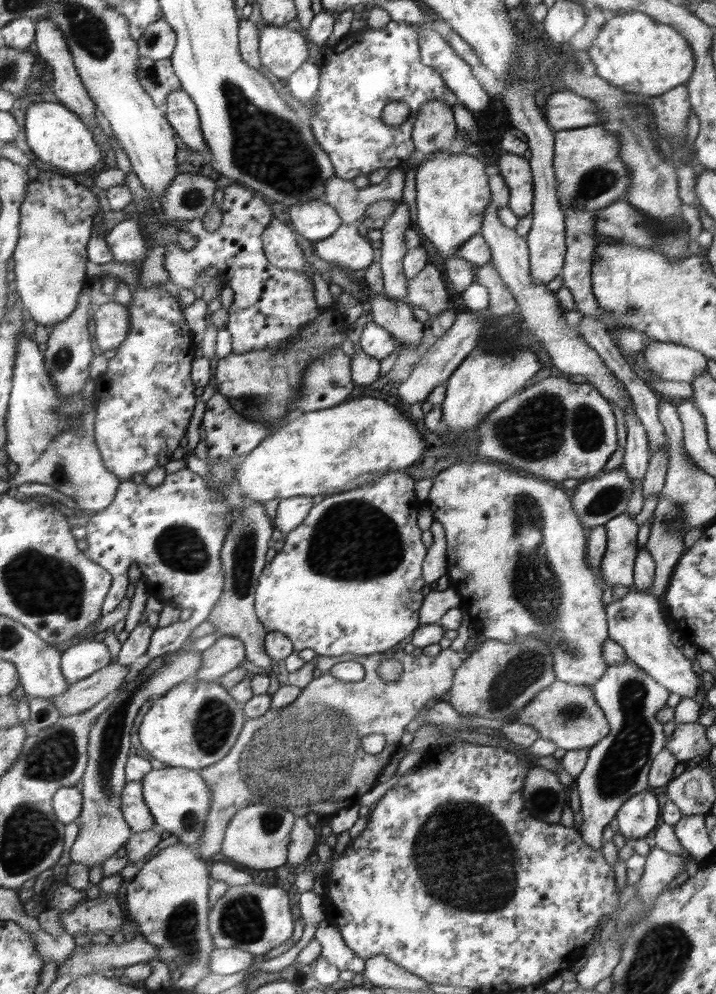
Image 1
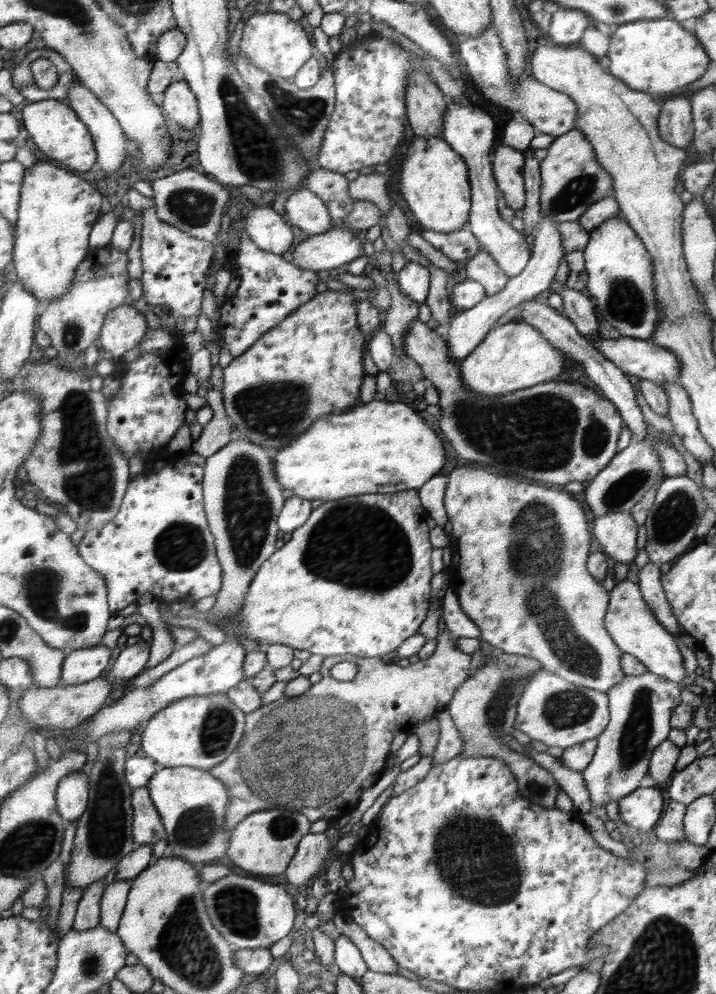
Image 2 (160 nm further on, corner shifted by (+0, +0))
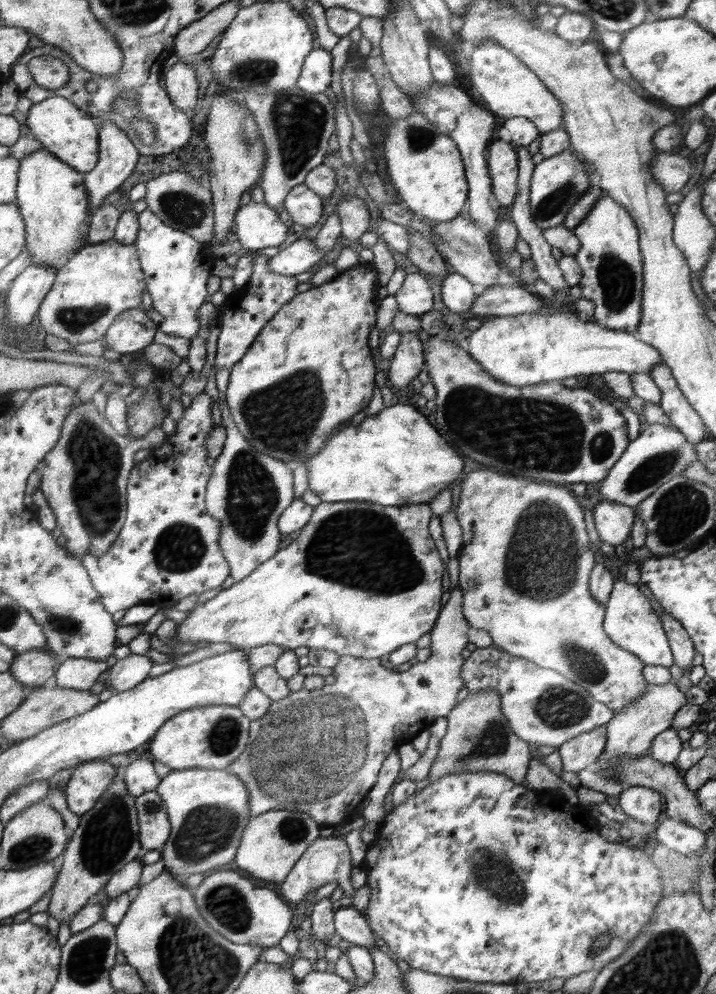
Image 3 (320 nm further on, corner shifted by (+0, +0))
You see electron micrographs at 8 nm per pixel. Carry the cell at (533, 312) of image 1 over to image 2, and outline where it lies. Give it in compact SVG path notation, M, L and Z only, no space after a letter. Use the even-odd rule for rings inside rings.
M450 101L445 112L444 140L466 160L469 165L472 187L472 208L469 216L471 231L480 242L480 247L490 253L498 268L508 278L521 274L532 254L525 236L520 235L511 223L504 222L499 215L497 202L501 196L495 176L493 175L493 151L496 147L496 126L489 114L482 112L478 106L468 101Z

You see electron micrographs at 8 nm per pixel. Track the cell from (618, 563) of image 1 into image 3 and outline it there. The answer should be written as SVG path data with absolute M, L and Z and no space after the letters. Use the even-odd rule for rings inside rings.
M600 499L593 508L596 531L600 540L613 545L626 543L633 530L634 507Z

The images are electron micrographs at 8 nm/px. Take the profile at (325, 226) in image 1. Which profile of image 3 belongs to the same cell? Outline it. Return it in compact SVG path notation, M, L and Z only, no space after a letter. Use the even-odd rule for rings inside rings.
M302 183L290 189L283 208L289 212L294 222L310 226L316 224L322 216L322 200L321 196Z

